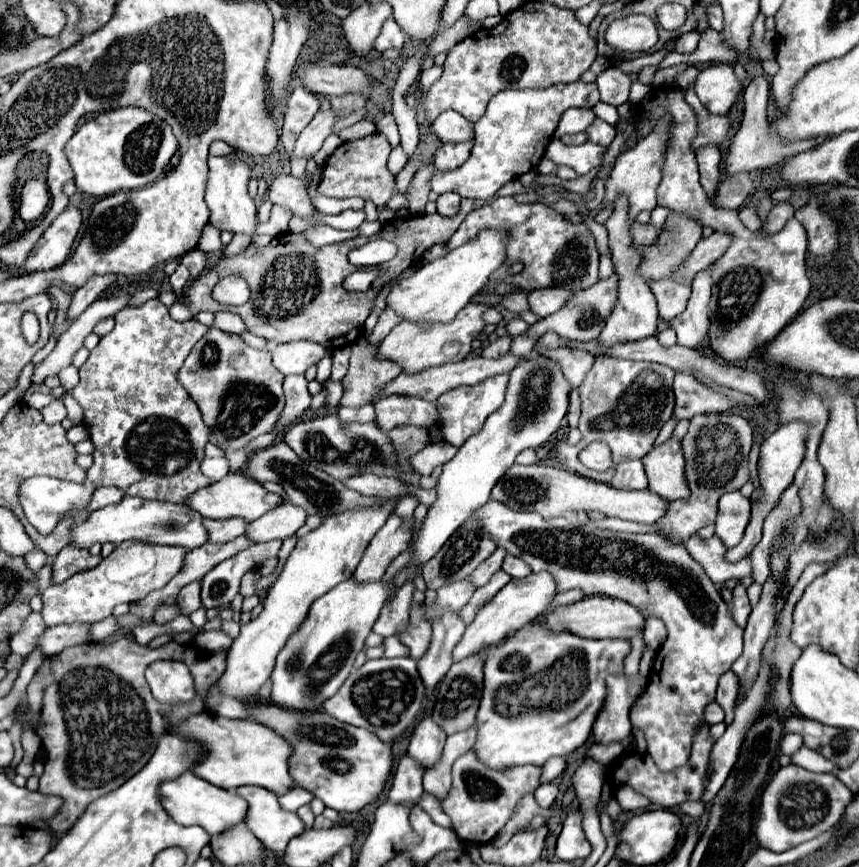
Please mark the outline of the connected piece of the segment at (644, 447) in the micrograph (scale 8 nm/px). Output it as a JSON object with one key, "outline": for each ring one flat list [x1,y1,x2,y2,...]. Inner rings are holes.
{"outline":[[605,355,597,357,585,381,579,387,579,397,581,397,579,431,583,437,577,445,569,445,567,439,561,439,557,443,557,459,565,467,583,477,601,483,611,483,615,469,611,469,611,473,591,471,579,461,577,457,579,451,587,447,591,441,603,441,611,447,613,467,617,467,625,459,641,459,643,455,647,455,653,449,653,443,659,435,659,427,663,427,665,421,673,417,673,405,675,405,673,375,675,371,671,367,659,363,641,363]]}

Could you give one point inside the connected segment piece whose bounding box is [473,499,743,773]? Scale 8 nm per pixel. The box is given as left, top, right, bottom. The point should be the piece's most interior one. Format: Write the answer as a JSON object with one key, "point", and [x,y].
{"point":[651,572]}

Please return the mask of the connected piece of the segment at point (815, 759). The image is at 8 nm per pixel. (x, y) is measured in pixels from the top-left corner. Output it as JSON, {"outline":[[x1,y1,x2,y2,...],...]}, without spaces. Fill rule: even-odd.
{"outline":[[801,747,797,749,793,755,791,755,791,761,799,767,805,767,809,771,835,771,837,765,831,765,831,761,827,761,825,757,821,757,819,753,807,749,807,747]]}

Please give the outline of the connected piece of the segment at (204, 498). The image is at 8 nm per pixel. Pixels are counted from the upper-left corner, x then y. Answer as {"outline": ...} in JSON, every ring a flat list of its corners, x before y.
{"outline":[[225,475,221,481,209,485,207,489,201,489,199,493,195,493,191,497,191,501,187,501,187,505,191,505,197,513,201,513,203,517,209,519,231,519,231,517,241,517,247,523,259,519,261,515,265,515,267,511,275,509,277,505,281,505,285,499,269,493,261,483,245,477,245,475]]}

